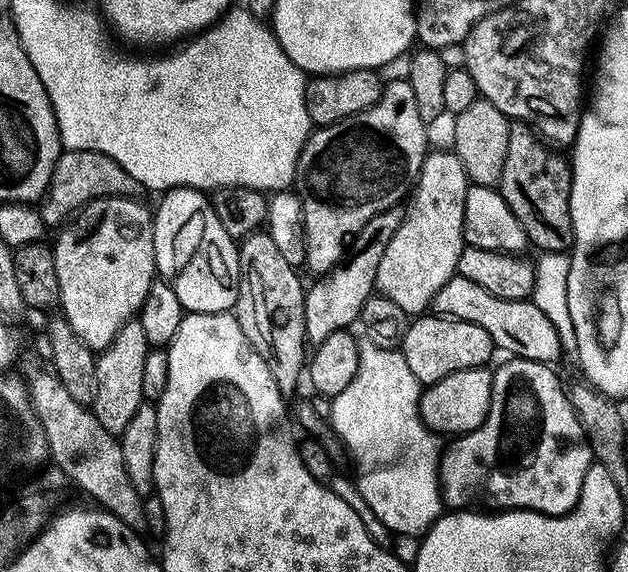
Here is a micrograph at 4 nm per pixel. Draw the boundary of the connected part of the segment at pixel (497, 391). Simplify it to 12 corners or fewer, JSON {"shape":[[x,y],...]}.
{"shape":[[546,362],[492,370],[440,456],[449,511],[569,514],[594,465]]}

